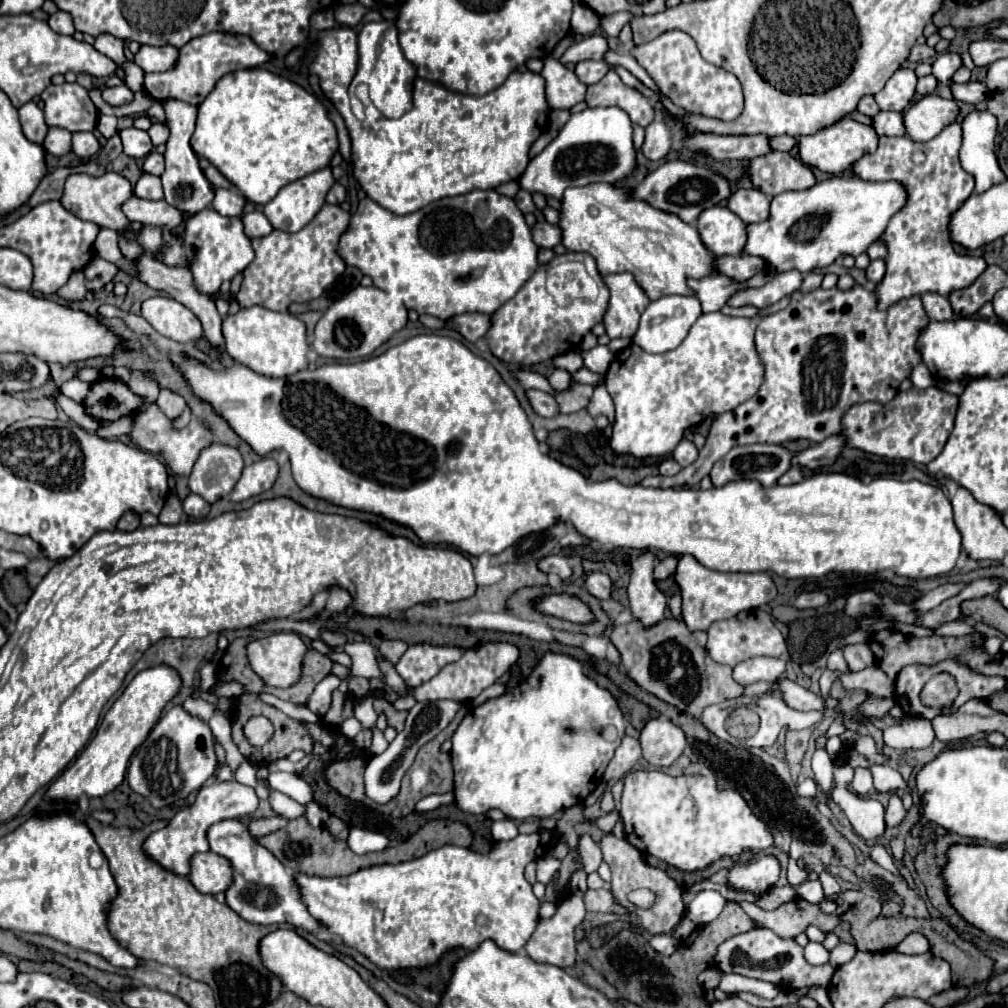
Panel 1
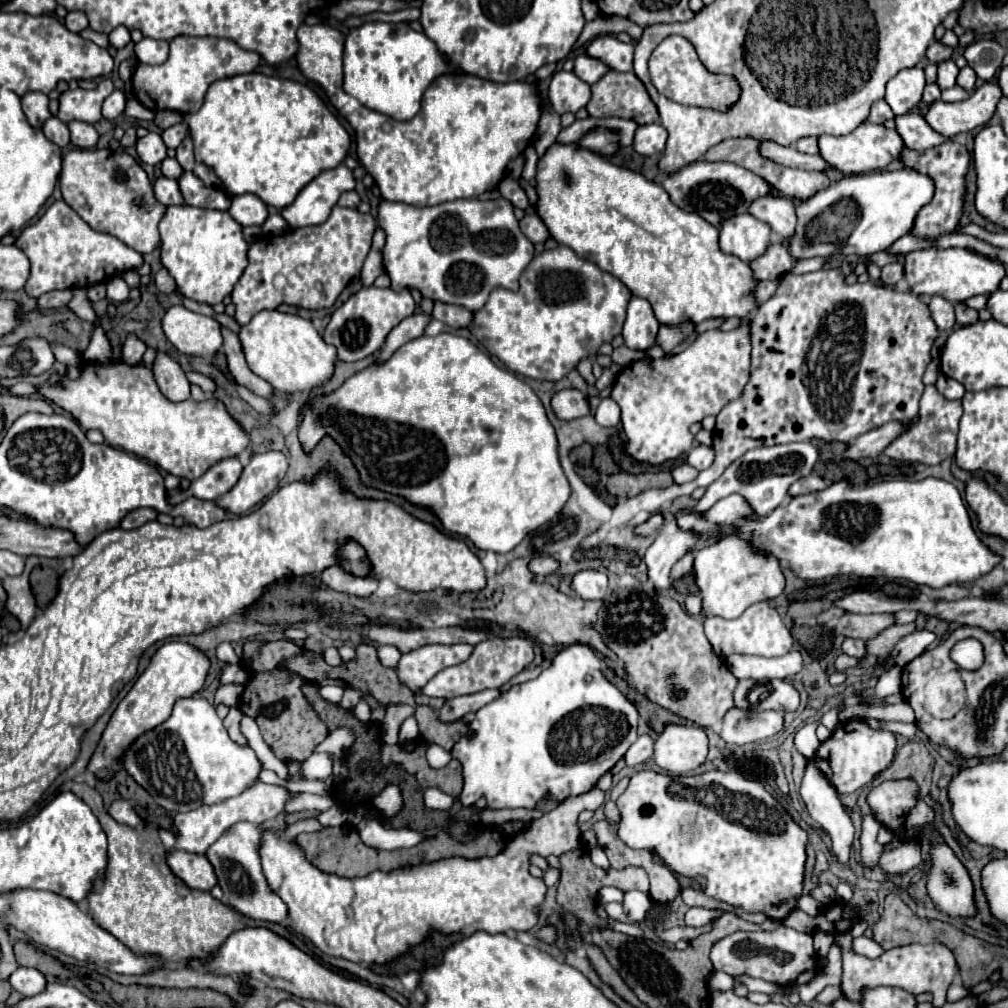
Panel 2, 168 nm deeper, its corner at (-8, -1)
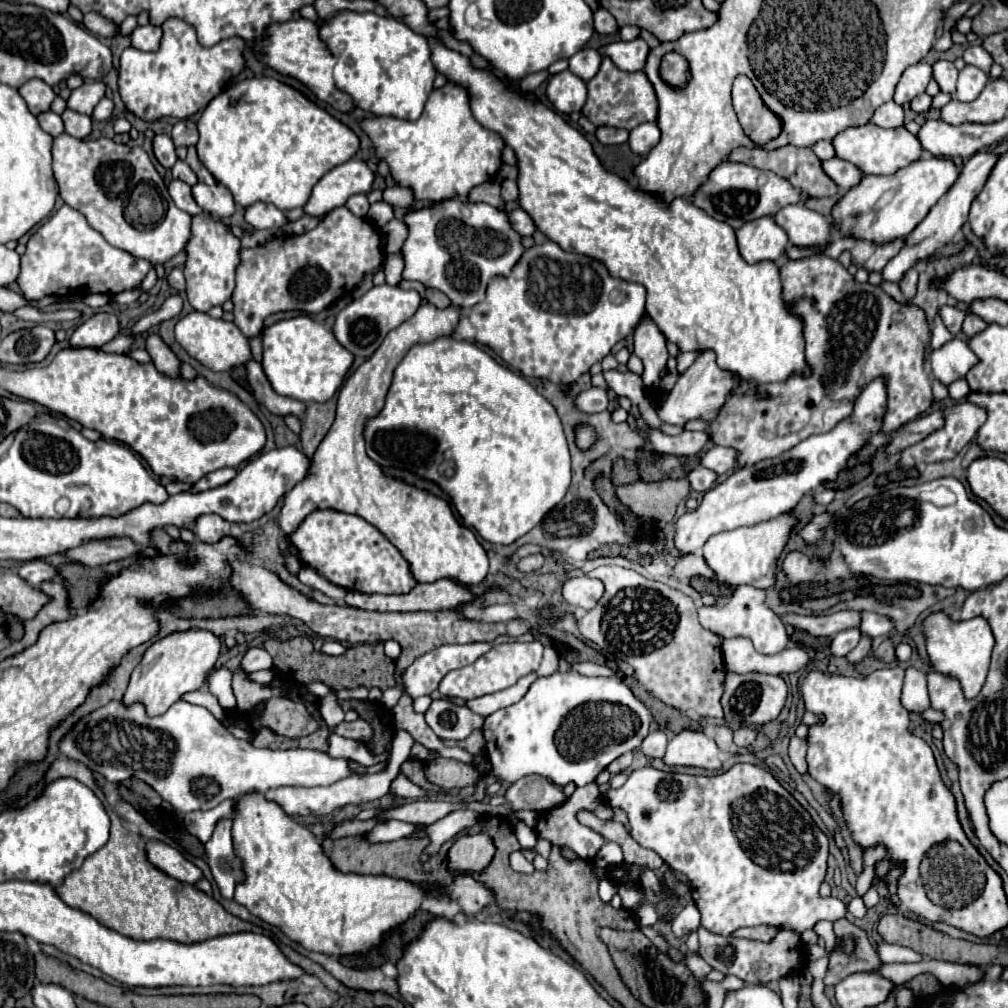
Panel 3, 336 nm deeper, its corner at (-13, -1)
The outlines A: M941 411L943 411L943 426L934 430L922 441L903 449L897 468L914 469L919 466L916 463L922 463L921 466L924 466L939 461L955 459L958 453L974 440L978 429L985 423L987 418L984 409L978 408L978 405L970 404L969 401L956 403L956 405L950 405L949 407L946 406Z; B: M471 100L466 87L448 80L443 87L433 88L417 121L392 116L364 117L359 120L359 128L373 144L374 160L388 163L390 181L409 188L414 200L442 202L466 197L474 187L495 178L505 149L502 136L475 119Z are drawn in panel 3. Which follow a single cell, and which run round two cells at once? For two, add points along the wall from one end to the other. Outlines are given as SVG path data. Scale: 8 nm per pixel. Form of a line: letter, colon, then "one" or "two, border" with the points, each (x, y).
A: one
B: one

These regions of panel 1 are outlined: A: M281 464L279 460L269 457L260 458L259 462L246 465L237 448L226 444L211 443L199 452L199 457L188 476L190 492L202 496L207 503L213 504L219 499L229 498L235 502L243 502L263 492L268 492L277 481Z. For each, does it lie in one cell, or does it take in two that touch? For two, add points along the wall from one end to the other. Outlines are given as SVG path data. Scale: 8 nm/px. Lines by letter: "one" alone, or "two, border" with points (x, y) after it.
A: two, border (246, 465), (228, 495), (229, 497)

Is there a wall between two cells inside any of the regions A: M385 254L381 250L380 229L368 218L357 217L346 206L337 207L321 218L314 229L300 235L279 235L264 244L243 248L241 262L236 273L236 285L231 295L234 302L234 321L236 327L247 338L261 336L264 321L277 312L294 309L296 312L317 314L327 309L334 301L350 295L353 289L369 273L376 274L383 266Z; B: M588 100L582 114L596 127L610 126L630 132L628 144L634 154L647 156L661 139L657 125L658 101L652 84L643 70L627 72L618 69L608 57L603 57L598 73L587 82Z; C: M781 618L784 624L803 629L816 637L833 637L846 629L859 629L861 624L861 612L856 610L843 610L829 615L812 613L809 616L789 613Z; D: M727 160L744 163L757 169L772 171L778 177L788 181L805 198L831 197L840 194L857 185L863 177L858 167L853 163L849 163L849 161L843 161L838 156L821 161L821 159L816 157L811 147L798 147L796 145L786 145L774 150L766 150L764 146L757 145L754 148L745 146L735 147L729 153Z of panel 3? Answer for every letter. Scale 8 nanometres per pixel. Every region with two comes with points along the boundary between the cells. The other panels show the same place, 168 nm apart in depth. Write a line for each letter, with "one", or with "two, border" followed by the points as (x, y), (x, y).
A: one
B: two, border (656, 122), (641, 122), (629, 131)
C: one
D: two, border (821, 161), (821, 169), (838, 187), (840, 192)

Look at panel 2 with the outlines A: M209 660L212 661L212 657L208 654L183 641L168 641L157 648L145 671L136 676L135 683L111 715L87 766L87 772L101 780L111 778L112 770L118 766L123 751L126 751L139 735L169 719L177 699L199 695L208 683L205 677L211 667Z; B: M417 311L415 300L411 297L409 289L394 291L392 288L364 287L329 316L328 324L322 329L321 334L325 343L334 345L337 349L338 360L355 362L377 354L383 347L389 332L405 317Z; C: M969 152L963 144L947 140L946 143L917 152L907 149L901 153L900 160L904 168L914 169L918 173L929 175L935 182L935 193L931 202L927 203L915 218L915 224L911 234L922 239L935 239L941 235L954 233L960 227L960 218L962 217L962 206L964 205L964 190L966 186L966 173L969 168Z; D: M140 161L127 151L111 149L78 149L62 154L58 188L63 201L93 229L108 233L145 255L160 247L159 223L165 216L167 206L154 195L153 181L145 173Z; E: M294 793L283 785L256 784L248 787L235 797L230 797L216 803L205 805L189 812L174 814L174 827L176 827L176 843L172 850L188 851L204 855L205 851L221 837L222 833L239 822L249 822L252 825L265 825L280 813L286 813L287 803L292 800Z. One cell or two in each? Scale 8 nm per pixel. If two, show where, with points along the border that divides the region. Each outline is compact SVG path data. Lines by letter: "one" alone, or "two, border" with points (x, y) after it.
A: one
B: one
C: one
D: one
E: one

